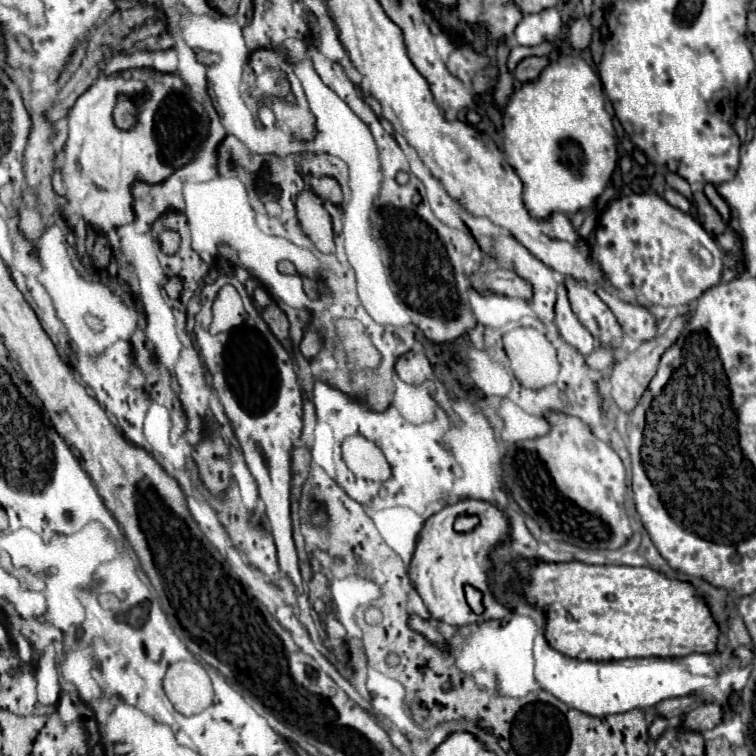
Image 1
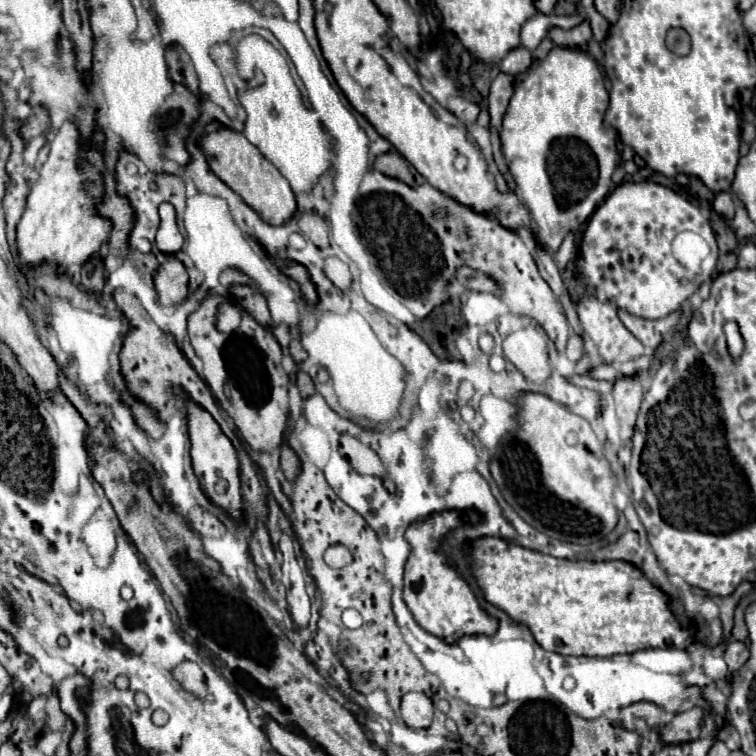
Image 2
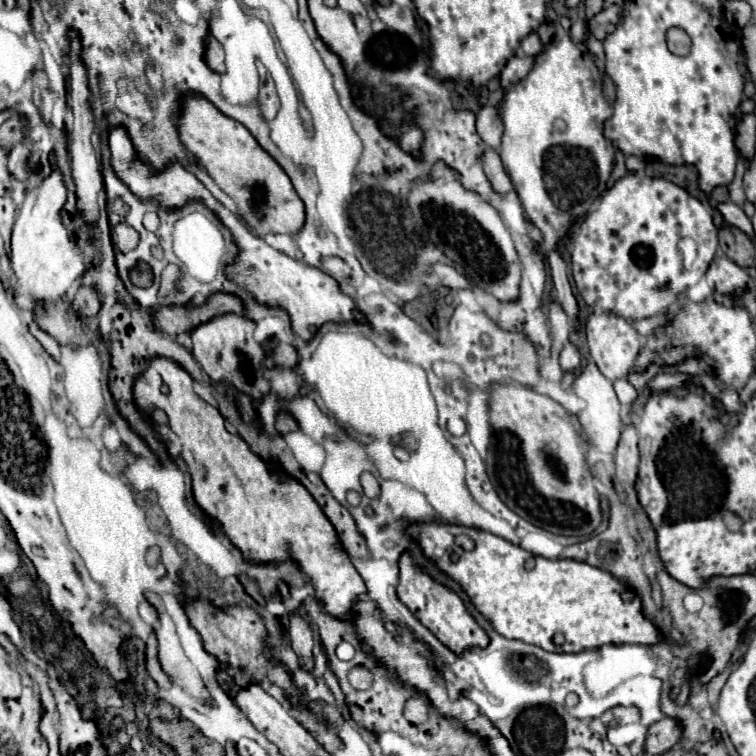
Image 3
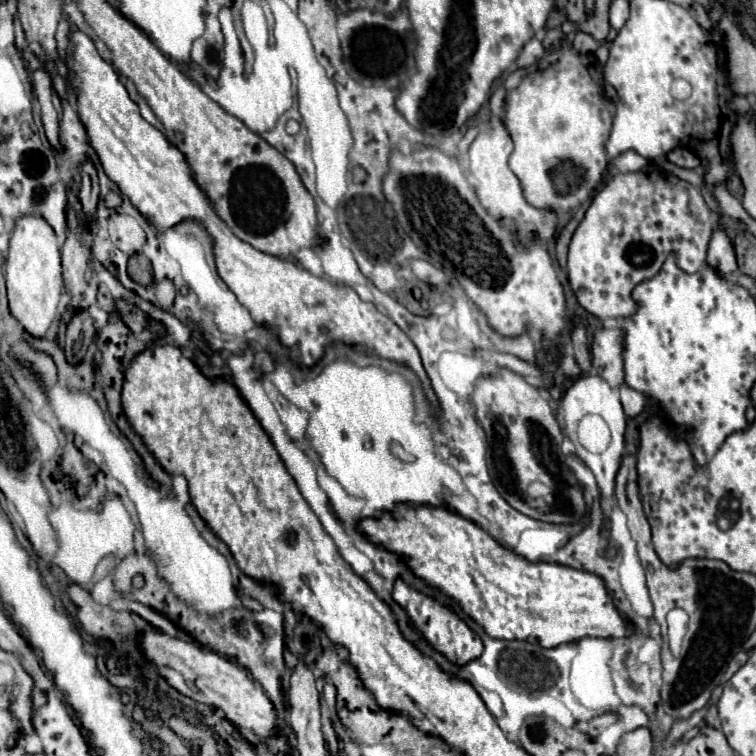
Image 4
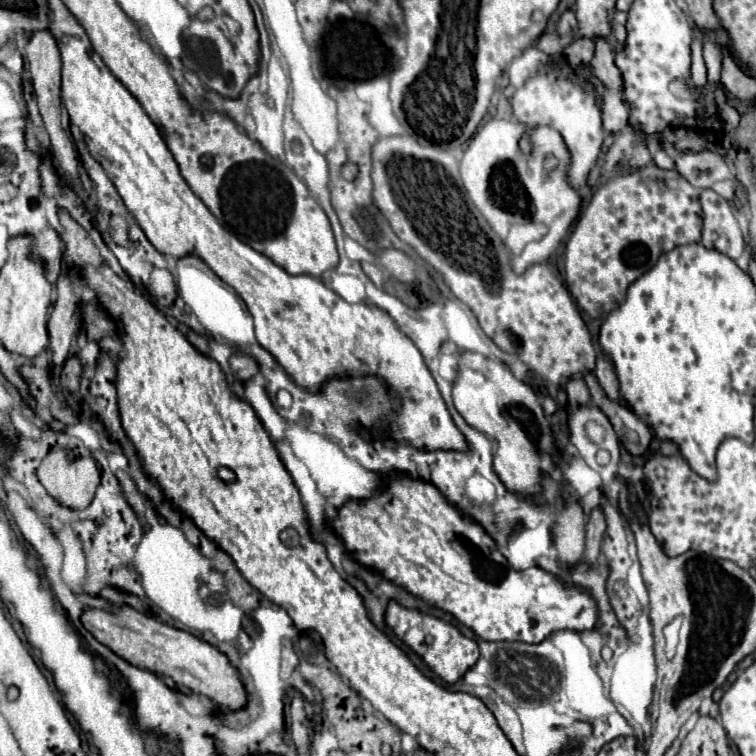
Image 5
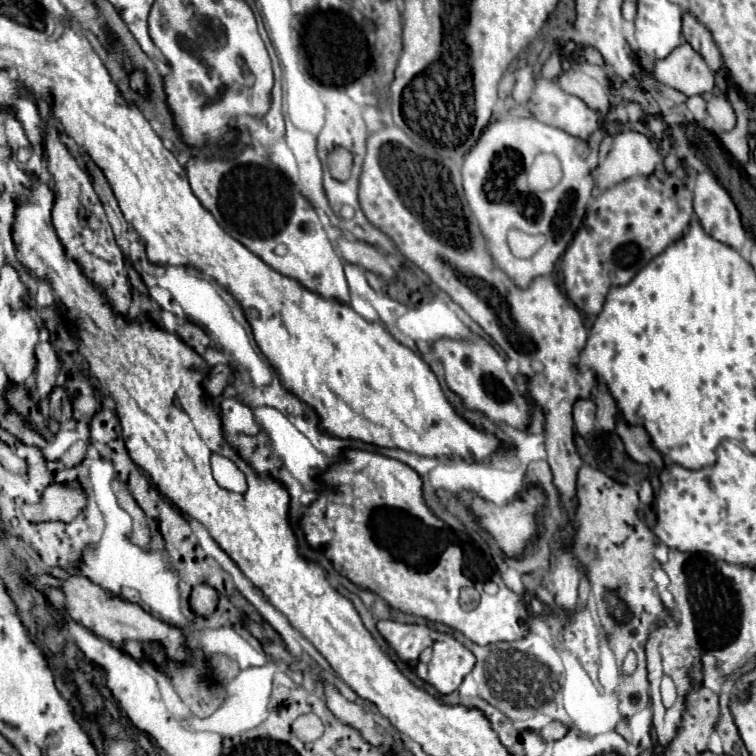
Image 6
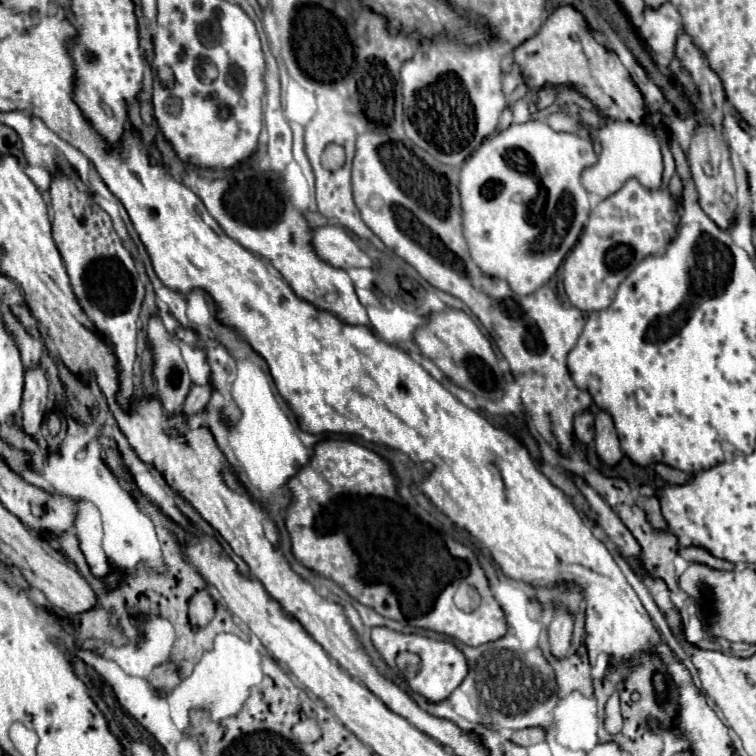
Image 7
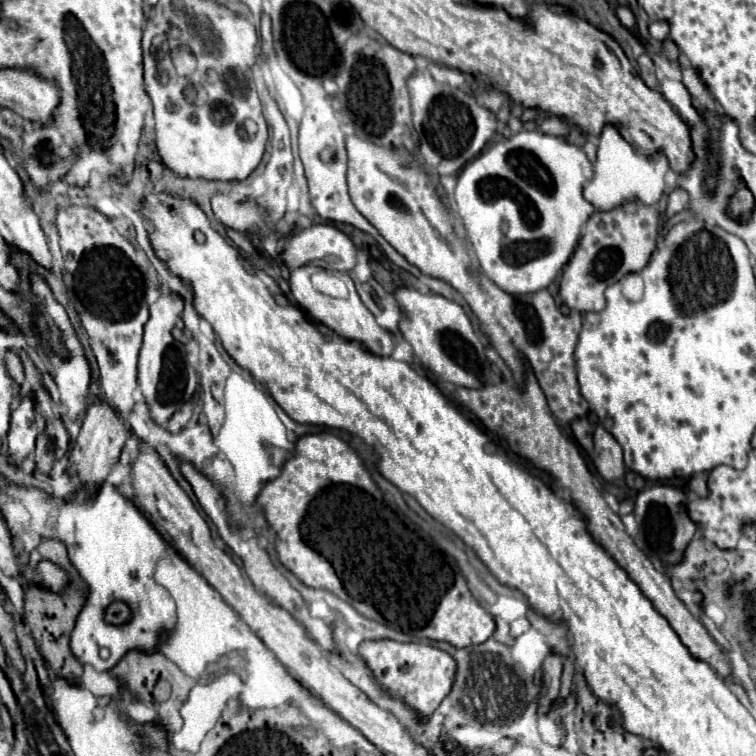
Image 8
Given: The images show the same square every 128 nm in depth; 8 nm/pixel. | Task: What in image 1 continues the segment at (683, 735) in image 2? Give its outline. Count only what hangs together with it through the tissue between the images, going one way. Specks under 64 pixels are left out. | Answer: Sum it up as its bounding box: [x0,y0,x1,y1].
[682,704,722,732]

